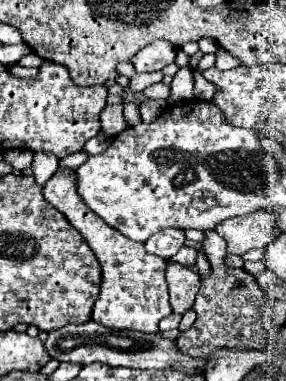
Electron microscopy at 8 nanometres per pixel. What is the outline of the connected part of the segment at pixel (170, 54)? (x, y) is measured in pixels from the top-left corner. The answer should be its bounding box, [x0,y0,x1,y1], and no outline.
[130,39,176,73]

